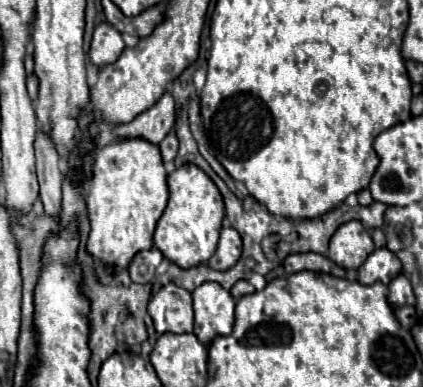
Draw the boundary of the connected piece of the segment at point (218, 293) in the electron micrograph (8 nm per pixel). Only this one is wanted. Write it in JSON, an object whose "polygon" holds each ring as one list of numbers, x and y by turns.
{"polygon":[[205,282,193,290,195,336,201,344,209,344,215,336,227,336,233,330,233,296,215,282]]}

